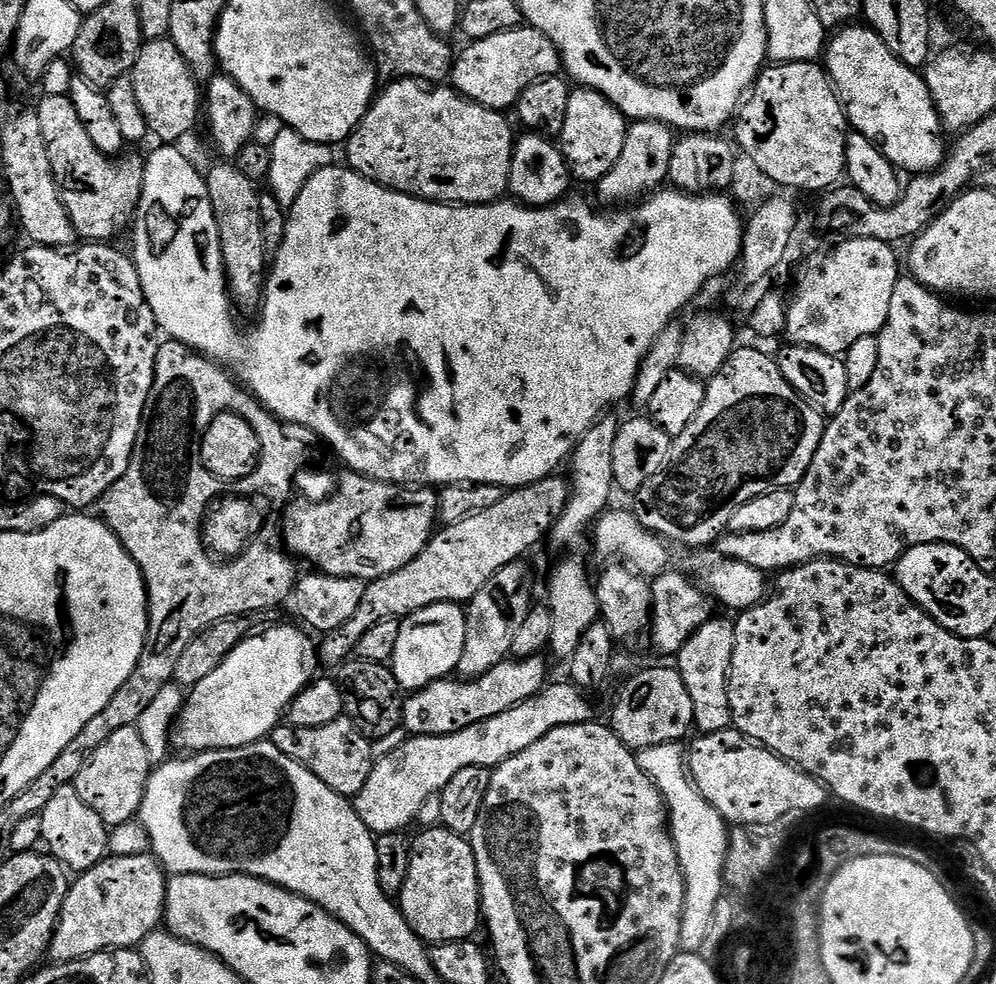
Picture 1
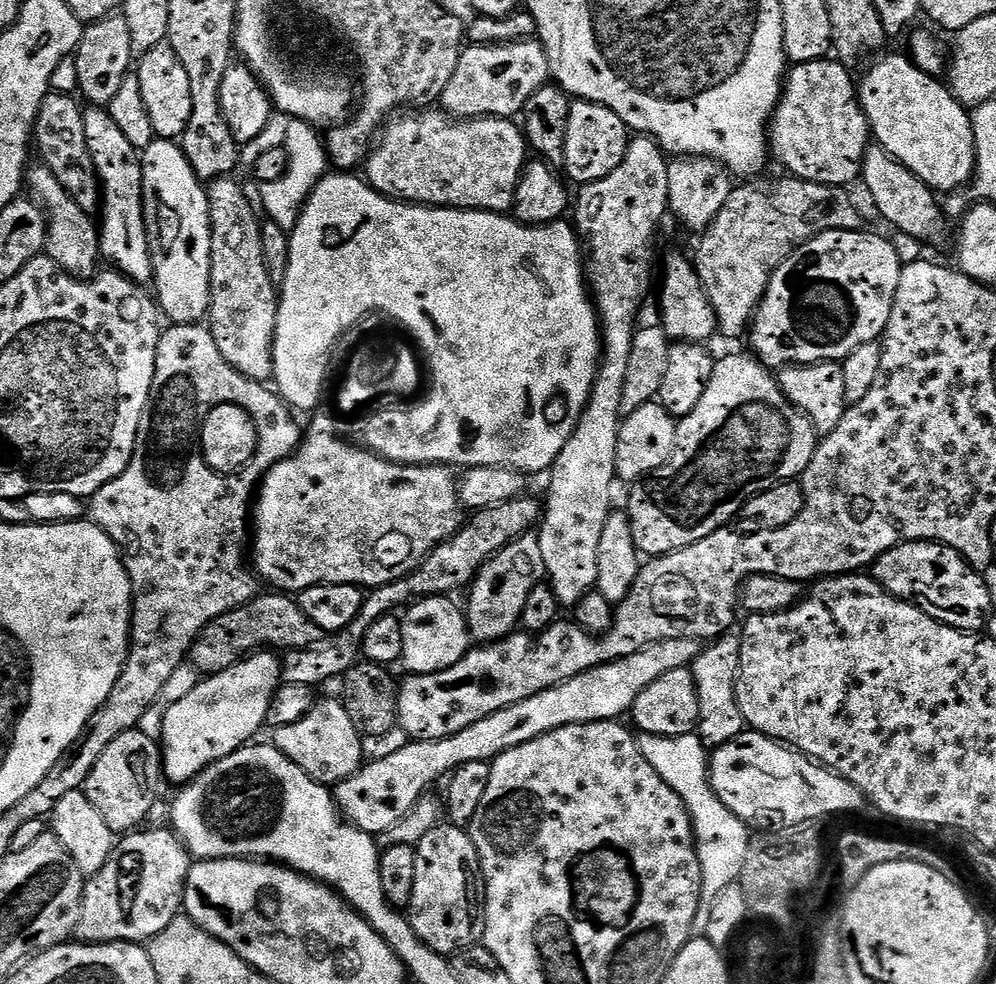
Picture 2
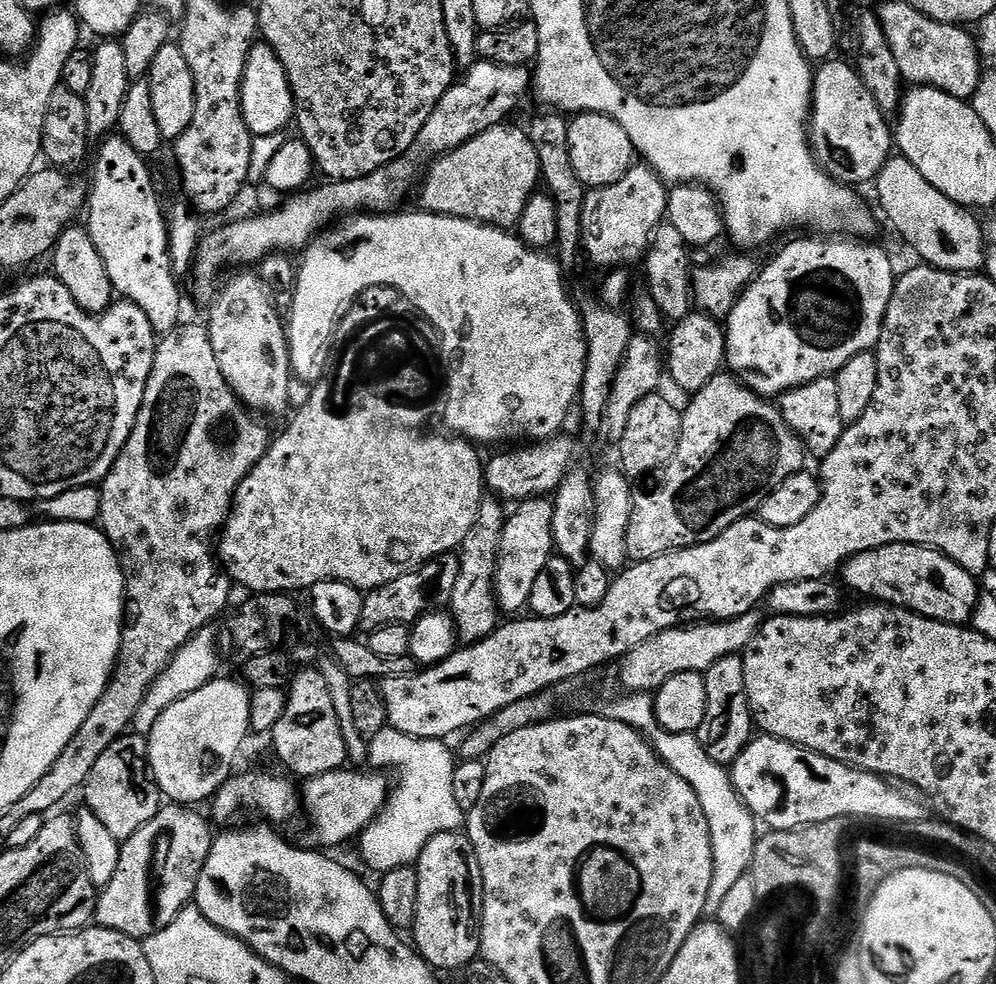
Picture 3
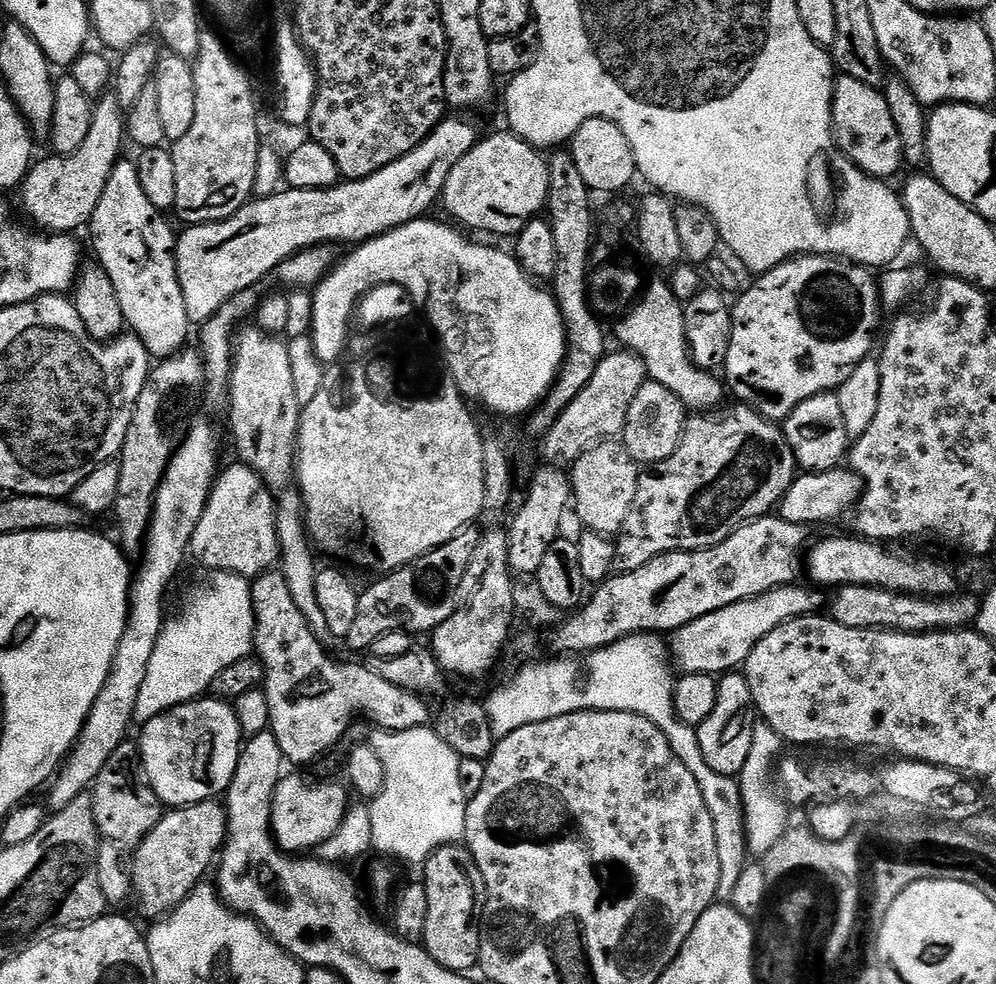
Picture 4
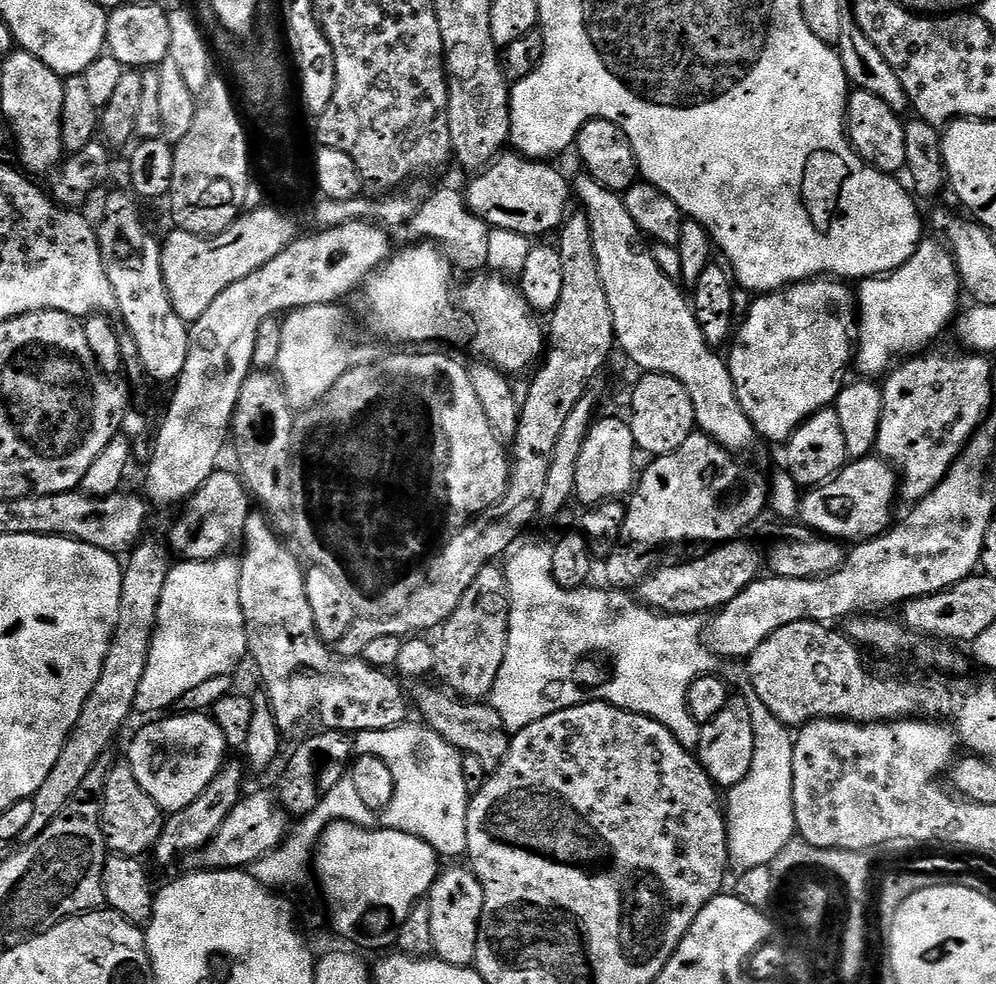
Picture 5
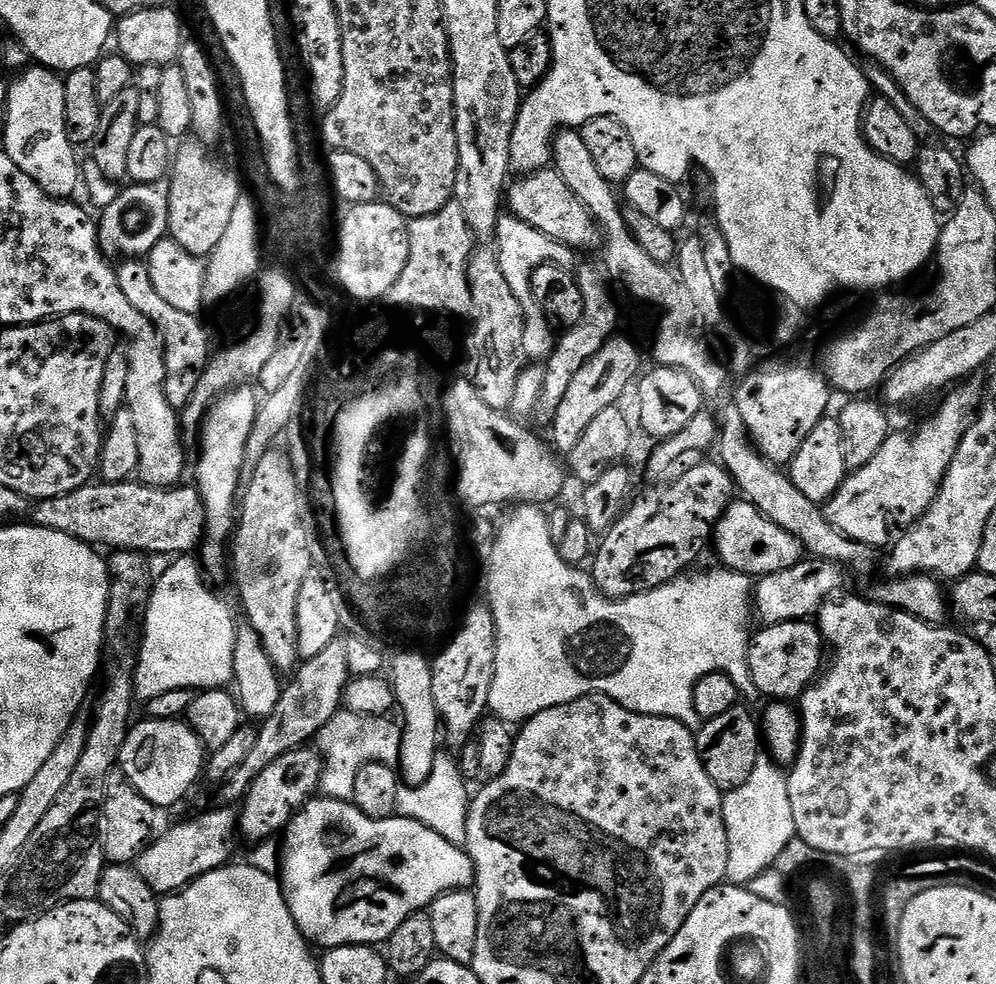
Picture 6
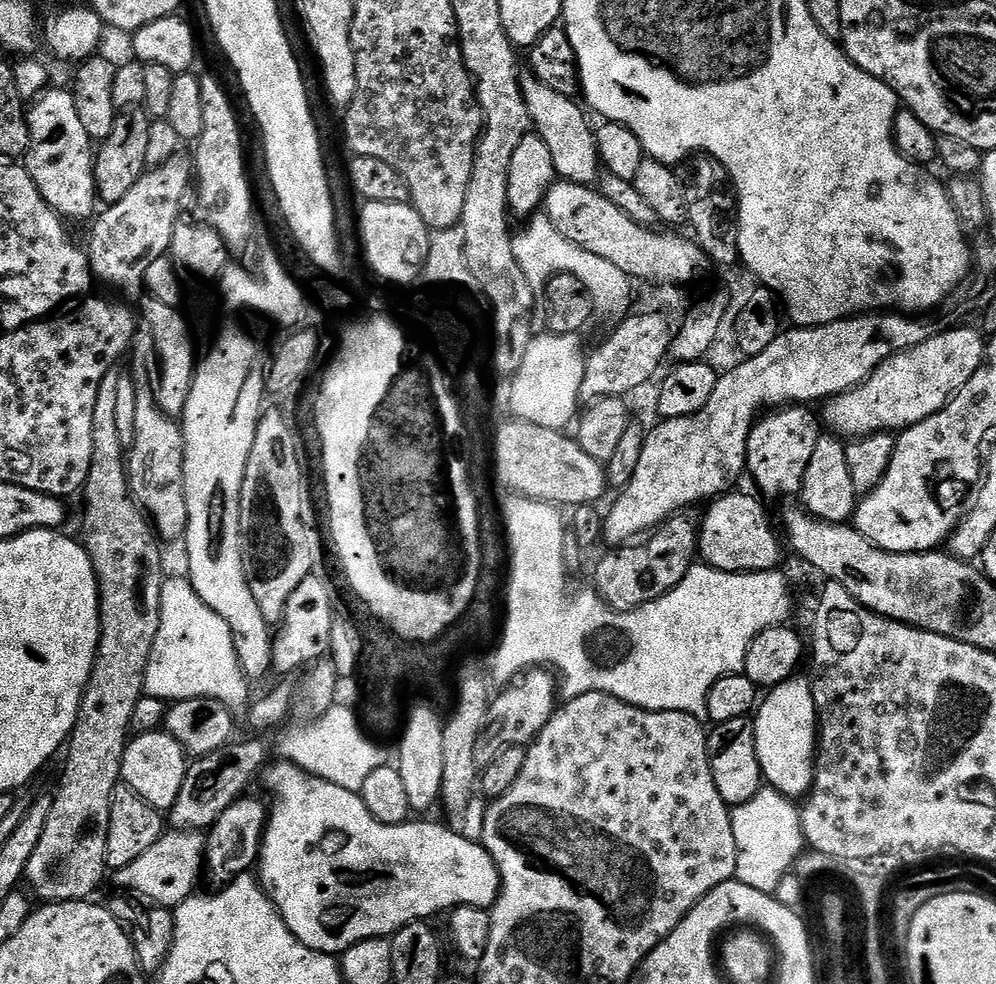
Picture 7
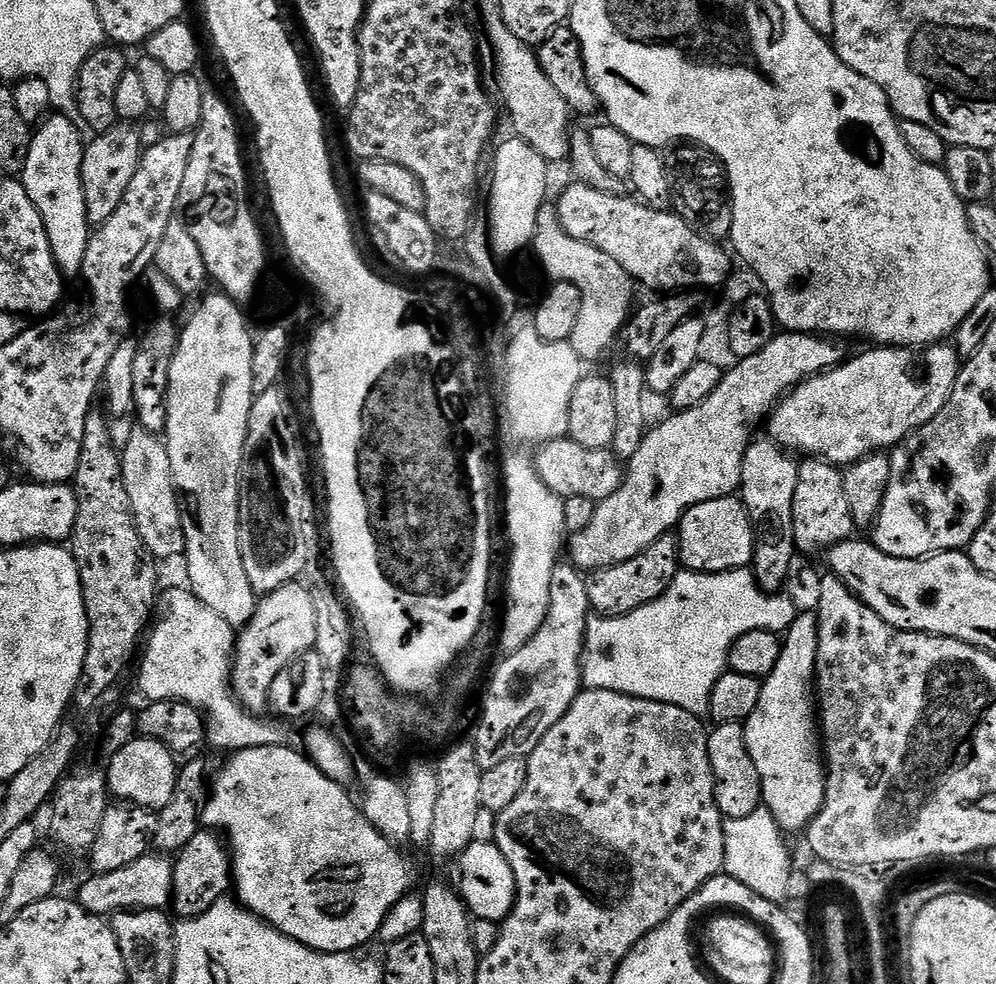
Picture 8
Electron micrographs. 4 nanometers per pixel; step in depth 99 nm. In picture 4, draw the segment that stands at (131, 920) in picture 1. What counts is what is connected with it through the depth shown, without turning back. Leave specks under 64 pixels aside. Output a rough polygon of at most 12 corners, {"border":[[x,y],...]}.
{"border":[[228,809],[165,814],[135,849],[134,904],[164,918],[207,877]]}

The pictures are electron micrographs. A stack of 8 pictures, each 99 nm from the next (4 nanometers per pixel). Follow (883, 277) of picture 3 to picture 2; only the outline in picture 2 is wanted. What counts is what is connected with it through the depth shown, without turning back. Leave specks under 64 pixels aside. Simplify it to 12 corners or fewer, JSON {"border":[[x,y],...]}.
{"border":[[823,232],[750,325],[769,370],[843,362],[890,322],[891,239]]}

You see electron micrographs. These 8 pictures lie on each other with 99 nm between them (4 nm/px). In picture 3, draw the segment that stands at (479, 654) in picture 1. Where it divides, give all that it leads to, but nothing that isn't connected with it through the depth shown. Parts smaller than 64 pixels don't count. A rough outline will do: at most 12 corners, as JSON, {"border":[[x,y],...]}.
{"border":[[522,500],[496,563],[501,613],[528,608],[554,554],[554,506]]}

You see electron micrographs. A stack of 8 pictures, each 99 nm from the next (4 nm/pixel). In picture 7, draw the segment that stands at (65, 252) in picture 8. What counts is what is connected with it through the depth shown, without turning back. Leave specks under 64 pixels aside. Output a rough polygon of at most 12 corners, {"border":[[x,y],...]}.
{"border":[[45,88],[27,114],[22,163],[65,221],[98,205],[94,142],[71,91]]}

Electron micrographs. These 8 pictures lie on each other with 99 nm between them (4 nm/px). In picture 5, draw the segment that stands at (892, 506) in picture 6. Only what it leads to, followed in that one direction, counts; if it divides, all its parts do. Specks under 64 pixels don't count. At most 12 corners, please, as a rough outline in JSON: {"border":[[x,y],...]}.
{"border":[[873,454],[807,489],[799,519],[863,542],[889,531],[897,469]]}

